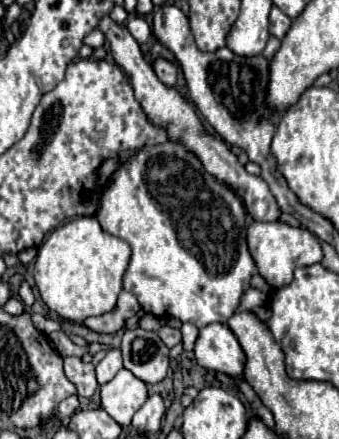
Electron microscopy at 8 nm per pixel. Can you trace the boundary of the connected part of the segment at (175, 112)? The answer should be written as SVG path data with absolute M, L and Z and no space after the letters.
M105 16L101 22L99 22L99 30L107 36L109 44L111 44L111 52L113 52L113 58L117 62L117 66L129 76L129 82L131 86L135 88L135 98L137 102L141 104L147 120L153 124L153 126L159 126L167 132L169 140L171 142L179 142L183 144L193 156L197 156L203 164L203 168L213 174L217 180L229 184L235 194L243 200L247 212L251 214L253 220L259 220L259 222L273 222L273 220L279 220L279 214L281 214L281 208L279 204L275 202L275 196L271 194L267 182L263 182L261 176L251 176L243 164L239 164L237 156L227 148L227 144L217 138L215 134L211 134L203 124L201 124L201 118L195 114L195 108L183 100L183 96L175 90L175 88L167 88L163 86L163 82L159 82L153 66L145 60L139 44L135 42L135 38L129 34L129 30L125 26L119 26L115 24L109 16Z

